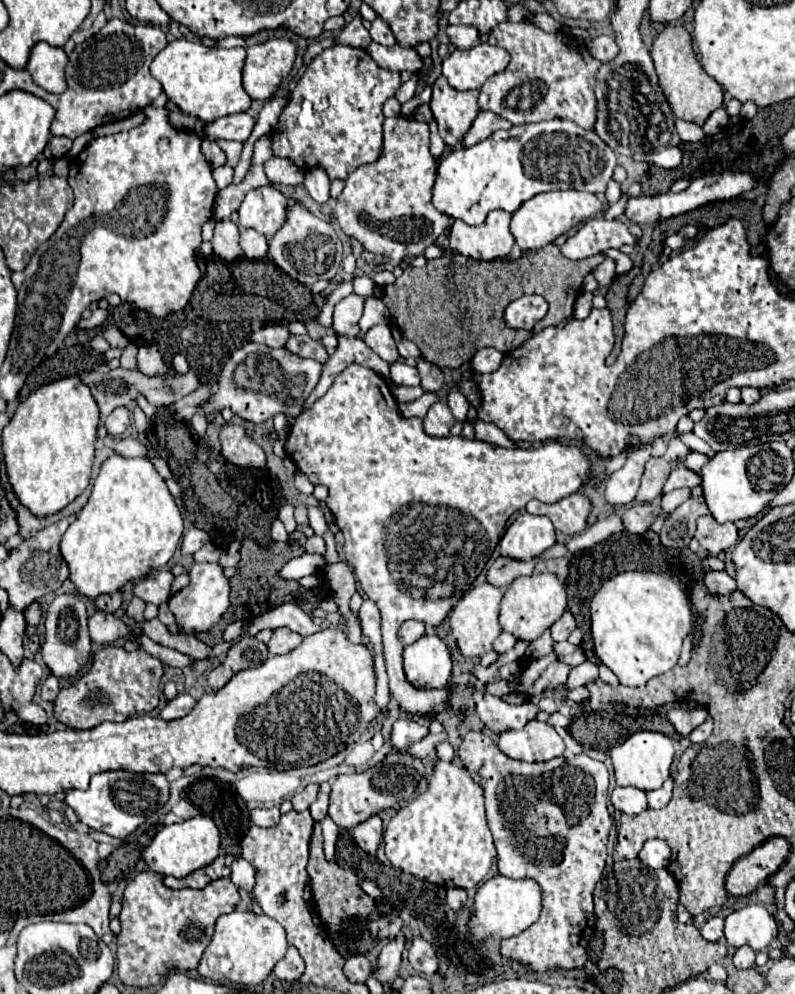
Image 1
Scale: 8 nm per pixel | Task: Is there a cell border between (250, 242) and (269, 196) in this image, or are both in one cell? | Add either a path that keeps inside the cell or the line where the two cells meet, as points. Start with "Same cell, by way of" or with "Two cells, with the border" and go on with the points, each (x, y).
Two cells, with the border (239, 226), (255, 229), (256, 231), (258, 231), (258, 233), (262, 233), (262, 235), (265, 235), (269, 240)

